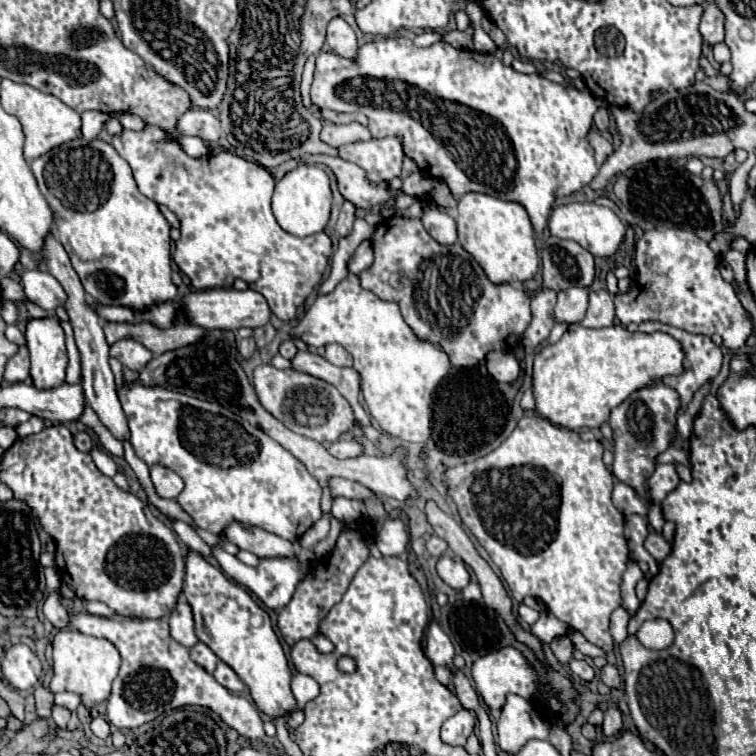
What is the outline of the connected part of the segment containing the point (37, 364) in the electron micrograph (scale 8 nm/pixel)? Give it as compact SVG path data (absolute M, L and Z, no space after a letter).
M55 314L31 318L25 328L27 348L31 352L31 378L37 388L53 388L65 382L67 348L65 332Z

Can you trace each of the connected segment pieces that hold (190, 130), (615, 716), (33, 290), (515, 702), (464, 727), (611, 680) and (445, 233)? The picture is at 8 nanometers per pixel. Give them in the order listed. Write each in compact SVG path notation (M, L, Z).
M203 108L187 110L179 118L177 128L181 130L181 134L199 136L205 142L217 142L223 133L221 122L217 120L217 116L211 110L203 110Z
M609 706L609 708L605 710L603 732L605 732L607 736L613 736L613 734L619 734L619 730L621 730L621 712L619 712L619 708Z
M27 270L23 274L23 290L31 302L35 302L37 306L41 306L47 312L55 312L55 308L59 306L65 308L67 304L65 290L45 270Z
M509 694L505 706L501 708L501 718L497 724L499 746L513 754L531 738L547 740L549 722L535 710L531 700L525 700L517 694Z
M461 710L457 714L453 714L441 728L441 738L447 744L455 744L455 746L463 746L467 736L473 732L475 728L475 716L469 710Z
M605 664L605 666L601 668L601 680L603 680L607 686L611 686L611 688L619 688L619 684L621 684L621 678L619 678L617 668L611 666L611 664Z
M427 206L421 222L423 222L425 230L429 232L429 236L435 238L439 244L455 244L457 242L455 220L447 212L437 210L435 206Z

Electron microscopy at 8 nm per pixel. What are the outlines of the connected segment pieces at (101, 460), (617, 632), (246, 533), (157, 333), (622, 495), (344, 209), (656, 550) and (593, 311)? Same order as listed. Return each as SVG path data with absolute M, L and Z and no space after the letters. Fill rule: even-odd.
M93 448L91 450L91 456L93 456L93 462L95 462L95 466L105 474L105 476L109 476L109 478L113 478L115 474L117 474L117 468L115 468L115 462L111 460L111 456L107 456L103 450L97 450L97 448Z
M617 608L617 610L611 614L609 630L614 642L617 644L629 638L629 632L627 632L627 622L629 622L629 618L631 618L631 616L629 616L629 612L625 612L625 608Z
M233 522L223 530L223 540L237 544L241 550L249 550L259 558L289 558L295 556L293 544L275 534L269 534L255 526L243 526Z
M177 318L173 328L169 330L161 330L149 322L141 322L141 324L125 324L125 322L107 322L103 326L103 332L107 336L107 342L113 344L121 338L131 338L137 340L141 344L145 344L145 348L149 348L153 352L153 356L159 356L163 352L169 350L177 350L189 344L195 344L197 340L203 338L205 330L199 326L189 324L185 318Z
M617 482L613 488L613 504L623 514L639 514L643 518L647 516L645 502L623 482Z
M345 200L339 212L339 220L337 220L337 232L339 236L347 236L353 230L353 222L355 222L355 204Z
M649 534L647 536L645 548L657 562L665 560L665 556L669 556L669 552L671 552L671 544L663 536L657 536L657 534Z
M607 290L589 292L589 308L585 318L581 320L581 326L585 328L605 328L611 326L615 320L615 304Z

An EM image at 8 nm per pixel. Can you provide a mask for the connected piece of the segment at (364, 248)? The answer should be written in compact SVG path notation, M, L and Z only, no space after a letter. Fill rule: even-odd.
M365 240L365 242L361 242L361 246L357 248L355 256L351 258L351 262L349 262L349 270L351 270L353 274L359 274L359 272L363 272L367 266L371 266L371 262L373 262L371 242Z

